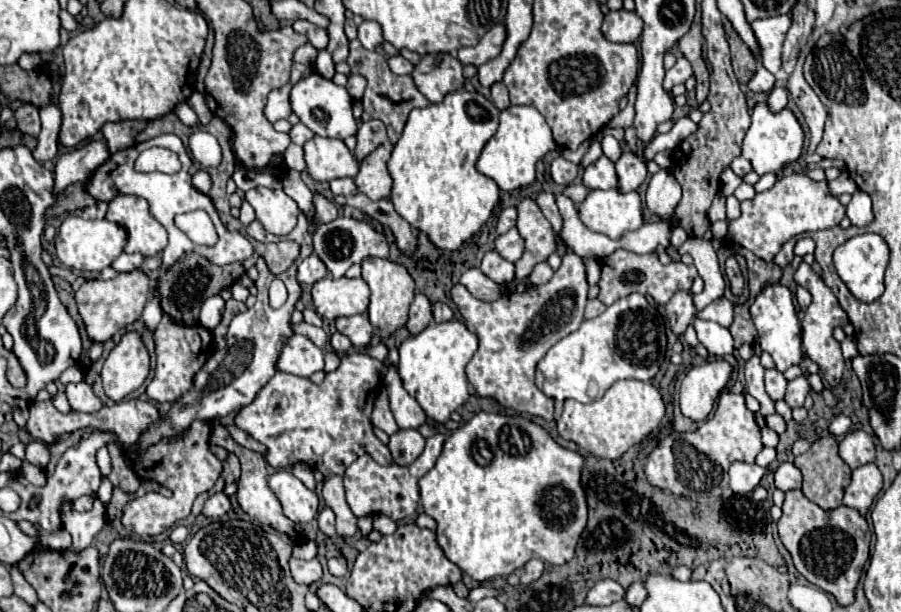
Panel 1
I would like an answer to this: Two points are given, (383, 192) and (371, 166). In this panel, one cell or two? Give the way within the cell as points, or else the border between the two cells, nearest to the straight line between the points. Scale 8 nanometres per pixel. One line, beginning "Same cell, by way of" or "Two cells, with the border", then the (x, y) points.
Same cell, by way of (380, 179)

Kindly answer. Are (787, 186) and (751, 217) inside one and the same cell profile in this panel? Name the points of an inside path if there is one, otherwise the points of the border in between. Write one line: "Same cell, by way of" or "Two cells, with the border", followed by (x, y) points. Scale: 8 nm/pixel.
Same cell, by way of (768, 201)

